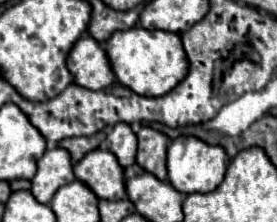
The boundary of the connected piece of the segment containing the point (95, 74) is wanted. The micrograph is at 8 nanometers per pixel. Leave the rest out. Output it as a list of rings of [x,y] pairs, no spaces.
[[[82,35],[74,43],[66,59],[66,67],[72,73],[74,83],[80,87],[98,91],[114,83],[114,73],[110,69],[106,51],[90,35]]]

